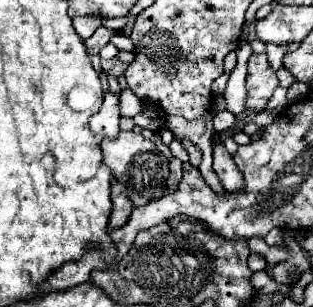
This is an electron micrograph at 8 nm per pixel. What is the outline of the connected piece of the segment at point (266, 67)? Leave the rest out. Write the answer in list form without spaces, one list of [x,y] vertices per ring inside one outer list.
[[[252,54],[248,60],[248,76],[246,76],[246,92],[248,92],[246,108],[264,112],[276,86],[278,78],[268,58],[264,54]]]

